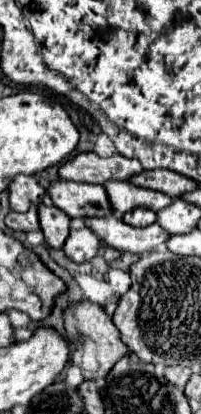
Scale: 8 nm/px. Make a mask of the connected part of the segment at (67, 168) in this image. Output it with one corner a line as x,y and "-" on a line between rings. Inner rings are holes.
79,153
59,167
59,177
77,183
103,185
103,177
121,177
109,181
129,181
129,177
141,173
143,167
137,159
127,159
119,153
111,157
99,157
97,153

